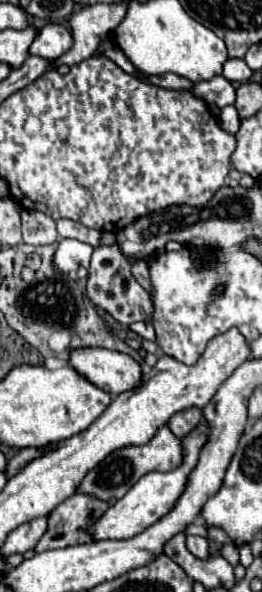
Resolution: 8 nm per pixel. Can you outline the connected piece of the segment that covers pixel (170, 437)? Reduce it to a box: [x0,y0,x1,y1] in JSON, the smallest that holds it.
[77,427,183,501]

